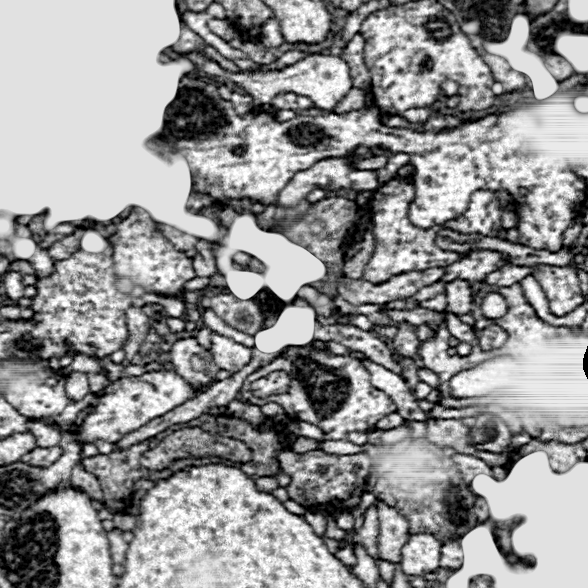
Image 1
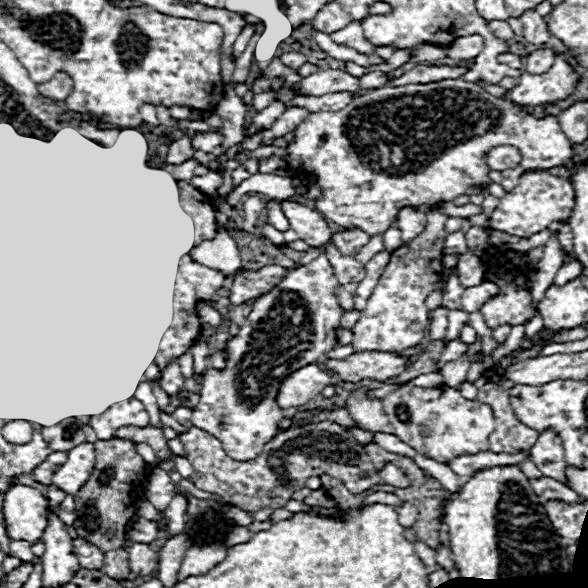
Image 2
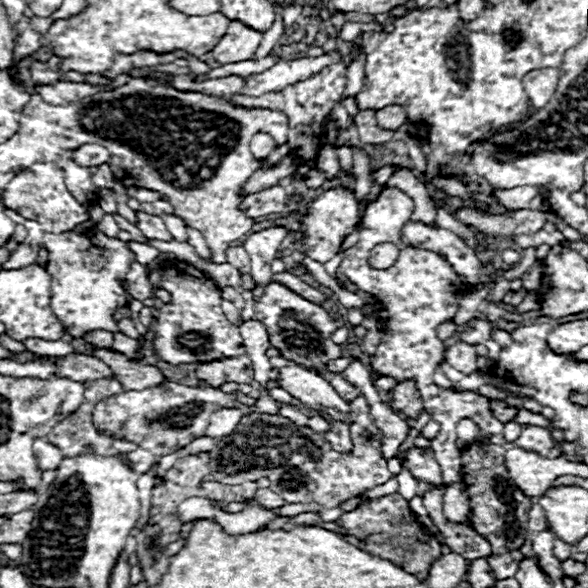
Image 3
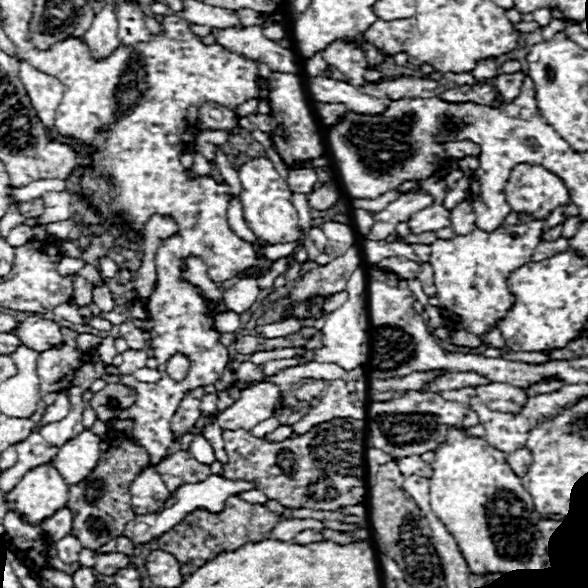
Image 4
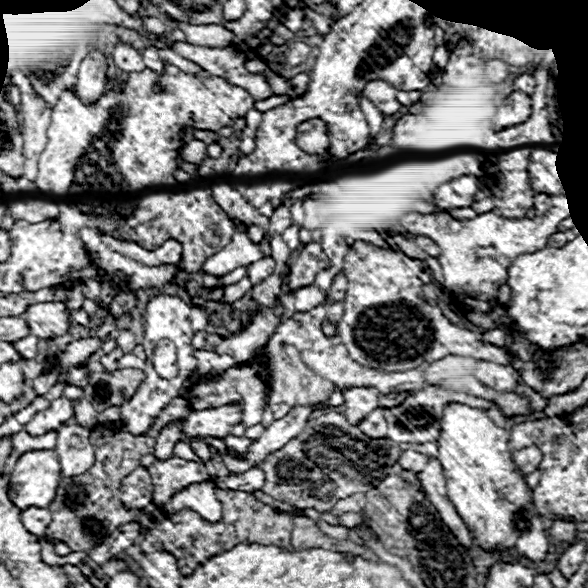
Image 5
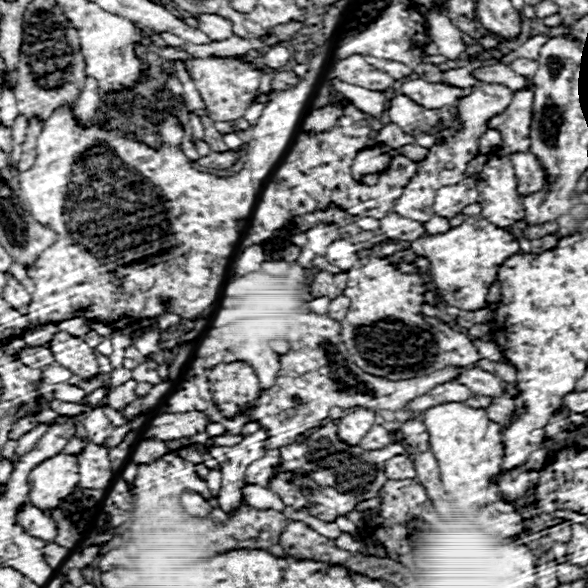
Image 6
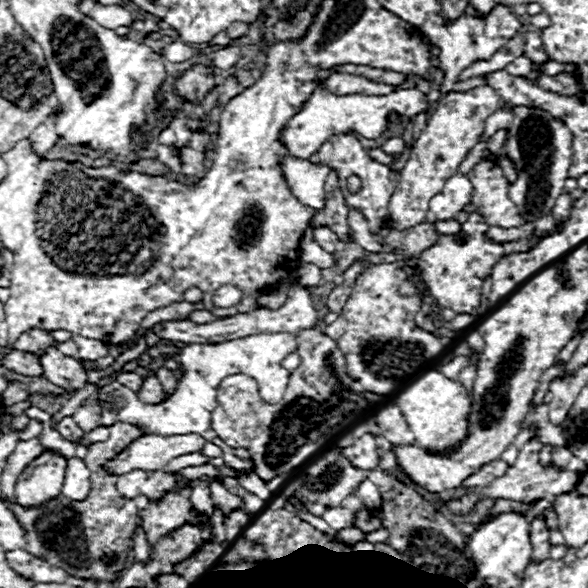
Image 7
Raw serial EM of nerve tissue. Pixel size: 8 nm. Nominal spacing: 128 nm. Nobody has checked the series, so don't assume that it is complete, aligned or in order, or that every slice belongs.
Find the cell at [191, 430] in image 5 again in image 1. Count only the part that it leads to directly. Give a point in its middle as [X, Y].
[230, 356]

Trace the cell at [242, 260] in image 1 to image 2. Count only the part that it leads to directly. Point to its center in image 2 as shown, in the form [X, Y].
[392, 238]

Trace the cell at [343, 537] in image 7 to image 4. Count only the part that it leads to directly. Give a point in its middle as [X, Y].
[285, 531]

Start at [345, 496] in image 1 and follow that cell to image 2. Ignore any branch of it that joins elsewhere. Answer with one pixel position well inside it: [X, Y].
[290, 457]

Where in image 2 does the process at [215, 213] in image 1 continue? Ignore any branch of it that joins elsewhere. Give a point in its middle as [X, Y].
[348, 243]

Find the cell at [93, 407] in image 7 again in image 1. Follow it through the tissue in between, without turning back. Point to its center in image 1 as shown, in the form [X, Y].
[460, 300]

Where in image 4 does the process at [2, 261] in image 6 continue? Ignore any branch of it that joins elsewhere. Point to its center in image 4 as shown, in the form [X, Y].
[12, 220]

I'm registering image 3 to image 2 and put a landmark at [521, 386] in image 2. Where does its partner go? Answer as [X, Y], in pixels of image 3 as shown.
[65, 381]

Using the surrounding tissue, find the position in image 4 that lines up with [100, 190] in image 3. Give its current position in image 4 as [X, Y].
[472, 191]

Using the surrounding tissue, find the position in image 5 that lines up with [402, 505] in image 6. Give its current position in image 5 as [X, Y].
[406, 501]

